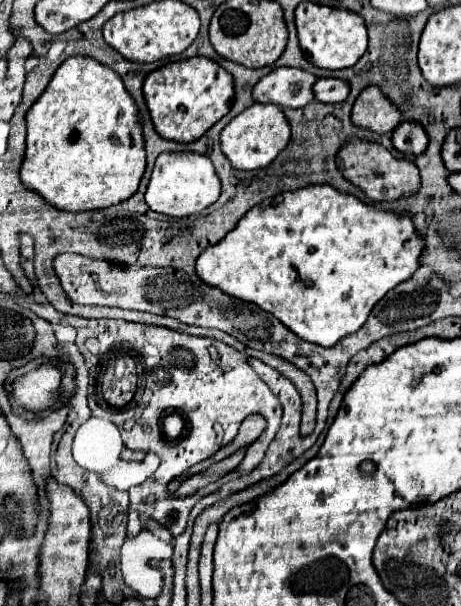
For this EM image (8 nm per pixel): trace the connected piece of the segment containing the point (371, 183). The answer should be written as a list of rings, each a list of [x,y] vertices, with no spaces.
[[[352,139],[348,145],[344,145],[338,151],[338,169],[352,185],[360,187],[364,191],[364,195],[374,203],[392,203],[392,201],[398,201],[400,197],[418,193],[418,189],[420,189],[420,173],[412,161],[396,159],[382,145],[368,143],[368,141]]]

